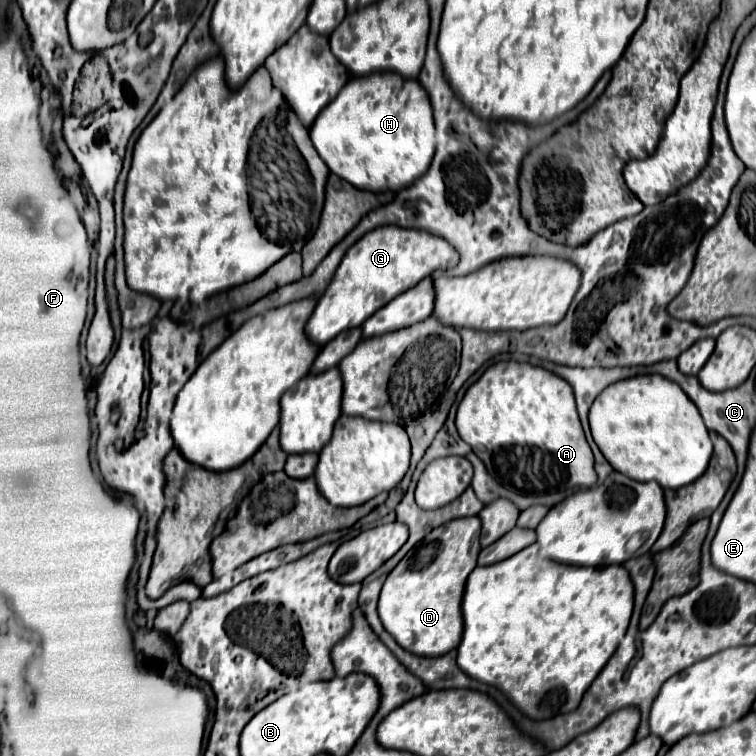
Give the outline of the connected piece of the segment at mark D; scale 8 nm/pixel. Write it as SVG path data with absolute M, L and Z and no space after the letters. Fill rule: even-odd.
M463 517L437 527L419 547L409 551L389 573L381 597L379 617L387 633L405 649L421 657L441 657L461 639L461 597L465 581L477 567L479 517Z

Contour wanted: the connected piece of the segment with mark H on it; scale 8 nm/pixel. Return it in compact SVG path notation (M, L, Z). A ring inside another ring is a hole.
M379 73L367 77L355 77L333 103L319 113L319 119L309 129L311 141L327 163L331 173L347 179L353 187L365 191L385 191L409 187L419 175L425 175L433 155L435 155L435 127L433 111L427 91L417 83L417 79L403 79L397 73Z

